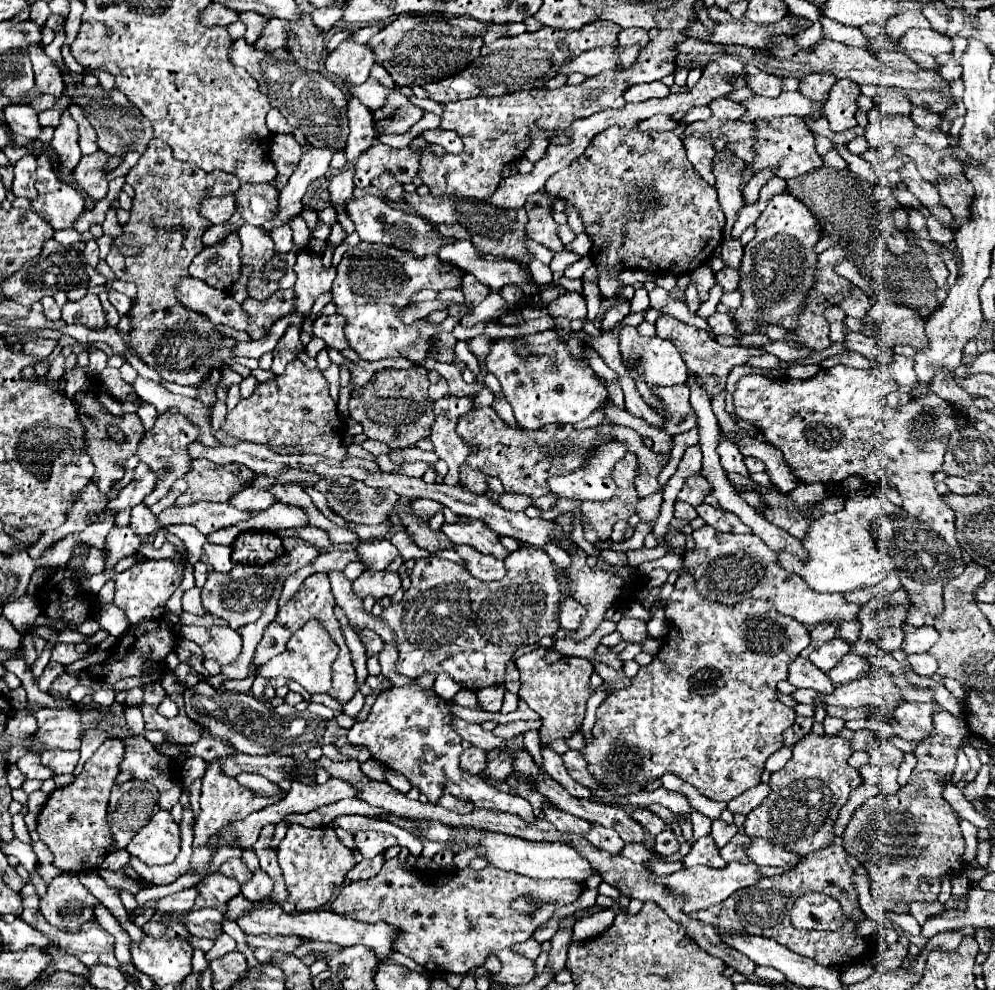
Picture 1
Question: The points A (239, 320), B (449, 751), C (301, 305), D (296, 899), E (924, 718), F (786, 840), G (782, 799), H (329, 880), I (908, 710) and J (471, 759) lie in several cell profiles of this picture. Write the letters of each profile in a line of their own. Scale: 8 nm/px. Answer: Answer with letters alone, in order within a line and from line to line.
A
B
C
D H
E I
F G
J

